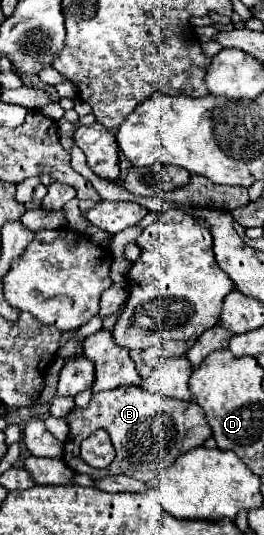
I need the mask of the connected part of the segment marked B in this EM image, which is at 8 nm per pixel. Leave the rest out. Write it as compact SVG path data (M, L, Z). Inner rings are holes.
M124 386L106 392L92 394L92 400L86 408L74 406L72 412L66 414L66 424L70 426L70 434L64 442L62 460L80 474L88 474L90 478L102 478L110 474L126 474L140 482L154 480L162 470L166 470L180 454L198 448L212 436L210 426L206 424L206 416L196 402L184 402L174 398L164 398L162 394L148 392L140 386ZM104 428L114 444L116 458L112 466L104 470L96 470L80 458L80 444L88 438L88 434Z

